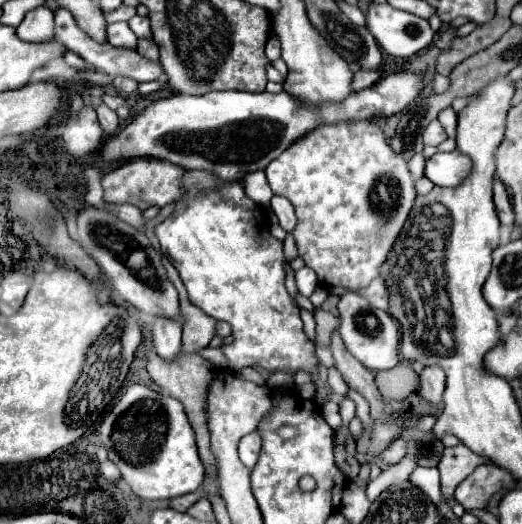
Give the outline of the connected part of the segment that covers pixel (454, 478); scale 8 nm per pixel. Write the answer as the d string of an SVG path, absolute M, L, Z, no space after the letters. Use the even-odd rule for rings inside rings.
M457 444L455 448L445 448L445 456L441 458L441 464L439 464L443 500L449 502L459 482L465 480L477 466L487 462L489 460L479 460L479 454L471 452L465 444Z

